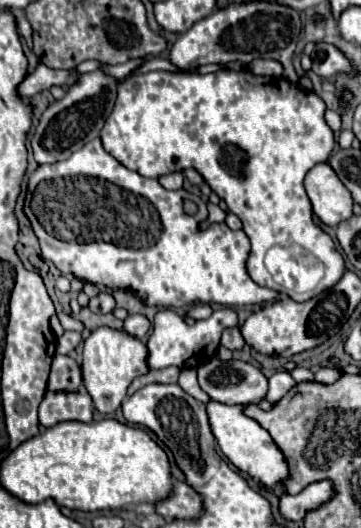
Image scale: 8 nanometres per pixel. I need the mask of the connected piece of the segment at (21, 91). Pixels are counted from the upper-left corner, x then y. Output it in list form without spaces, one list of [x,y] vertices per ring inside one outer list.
[[[39,64],[35,72],[27,74],[23,78],[23,82],[17,86],[17,94],[21,98],[31,98],[33,94],[47,90],[51,86],[65,86],[69,82],[73,82],[73,78],[77,78],[77,72],[65,72],[65,70],[51,70],[45,64]]]

